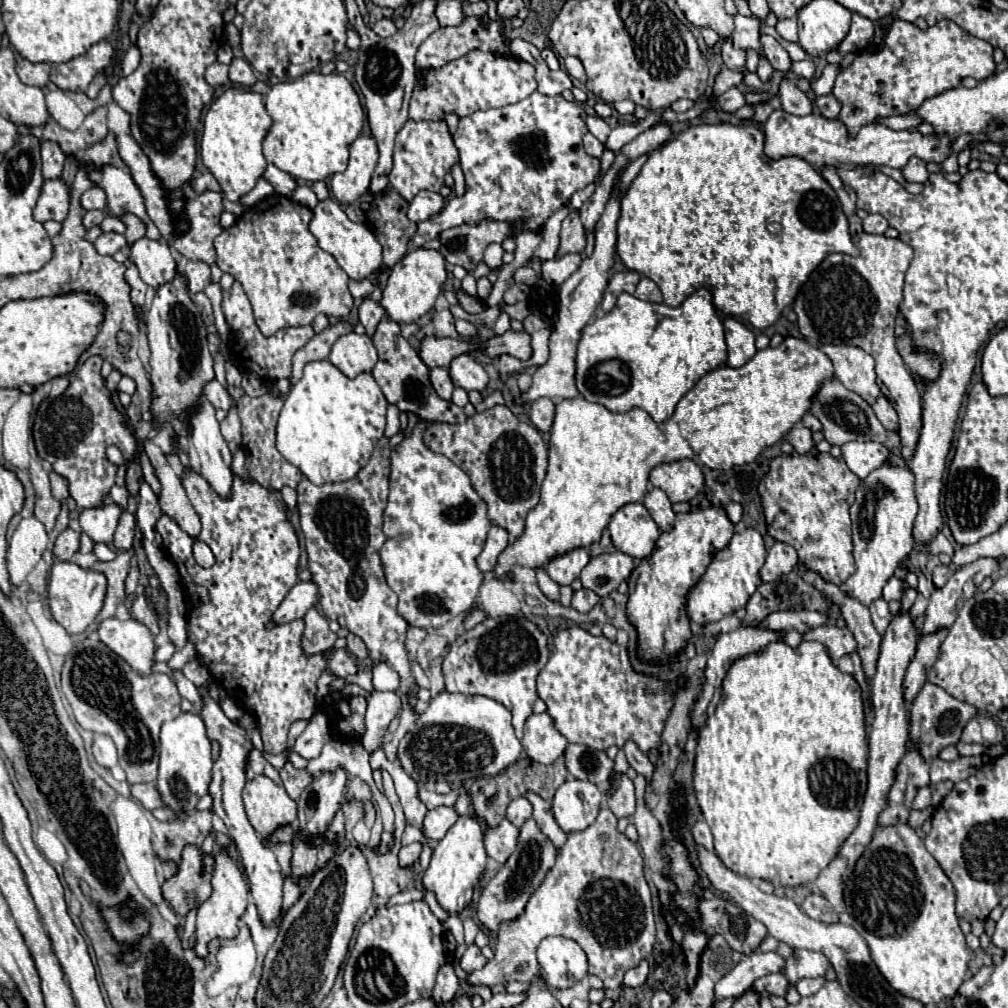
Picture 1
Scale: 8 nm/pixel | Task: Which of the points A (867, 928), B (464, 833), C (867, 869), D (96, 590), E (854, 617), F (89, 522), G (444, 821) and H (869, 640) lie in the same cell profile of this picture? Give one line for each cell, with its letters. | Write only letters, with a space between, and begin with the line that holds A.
A C
B
D
E H
F
G

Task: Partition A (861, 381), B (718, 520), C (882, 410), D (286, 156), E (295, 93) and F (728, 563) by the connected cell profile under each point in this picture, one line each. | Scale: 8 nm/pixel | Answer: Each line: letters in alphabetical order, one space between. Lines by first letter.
A
B
C
D E
F

